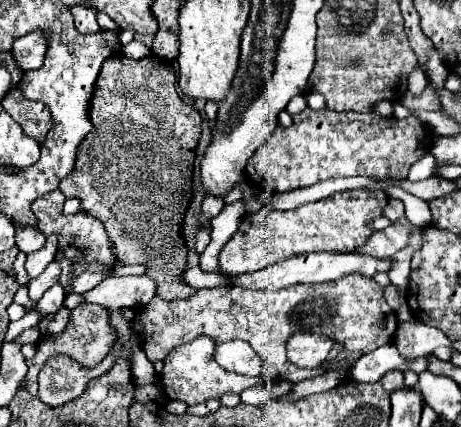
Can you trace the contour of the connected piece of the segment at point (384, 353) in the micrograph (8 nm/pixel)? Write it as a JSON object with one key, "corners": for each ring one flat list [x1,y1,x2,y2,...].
{"corners":[[386,344,370,354,364,354,364,358,360,358,351,369,350,377,358,383,374,383,390,370,400,370,400,372,412,370,420,374,426,370,426,366,428,362,424,358,406,360,404,356,400,356,394,344]]}

